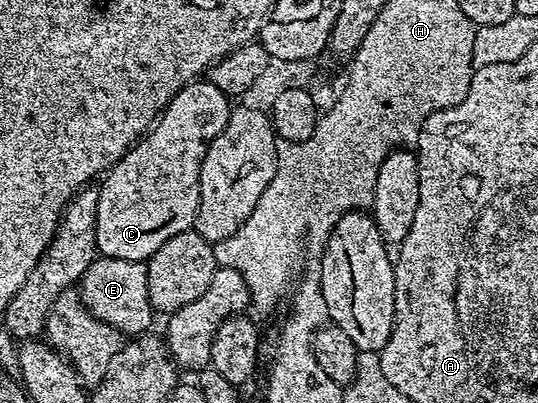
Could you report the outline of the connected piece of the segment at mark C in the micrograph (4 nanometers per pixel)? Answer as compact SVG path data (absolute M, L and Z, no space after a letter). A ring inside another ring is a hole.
M193 81L185 85L147 135L103 176L96 214L96 250L106 259L146 261L170 237L193 230L200 204L200 174L208 147L228 120L230 96L218 85Z

